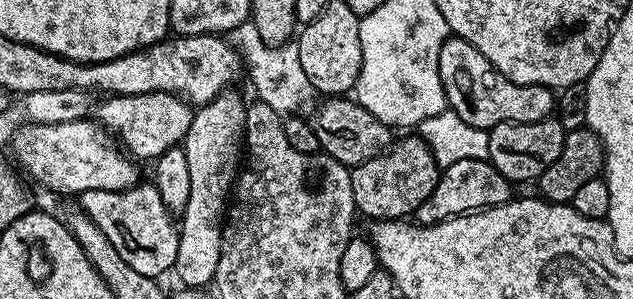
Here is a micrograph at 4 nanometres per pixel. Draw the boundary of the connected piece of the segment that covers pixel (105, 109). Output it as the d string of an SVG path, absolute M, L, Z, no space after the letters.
M148 92L134 96L110 95L104 100L107 101L98 103L95 108L97 123L110 133L116 134L124 151L138 161L156 161L157 157L167 150L178 147L191 127L195 111L194 105L175 92Z

